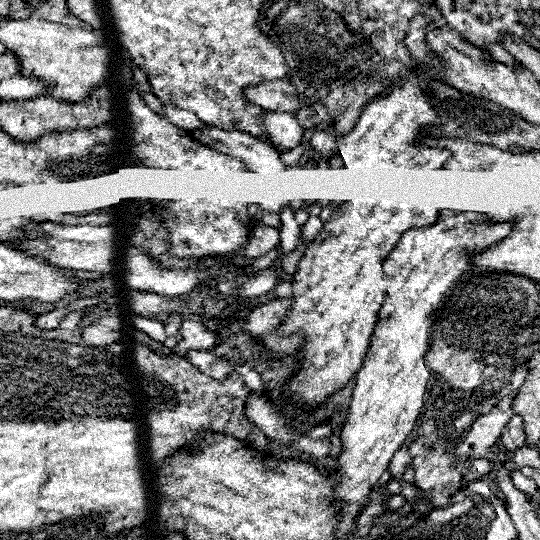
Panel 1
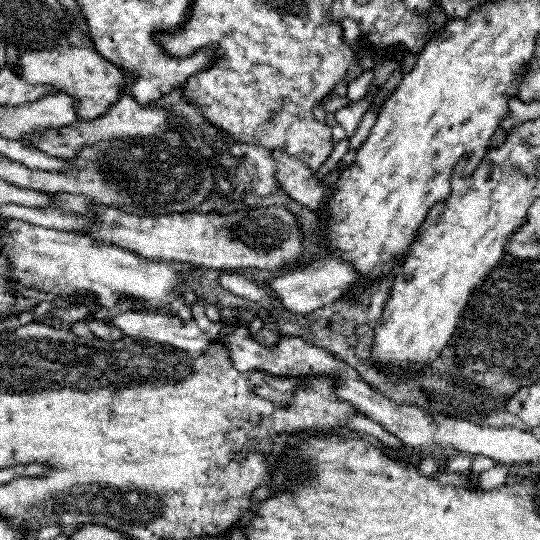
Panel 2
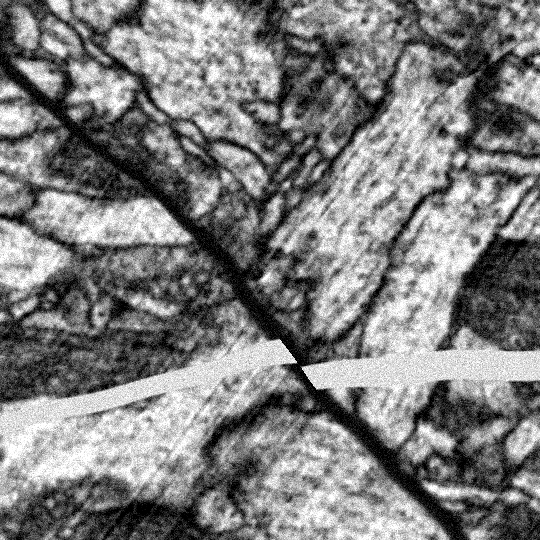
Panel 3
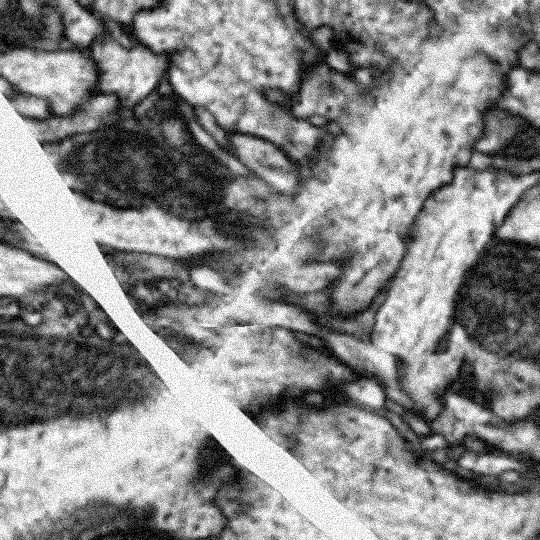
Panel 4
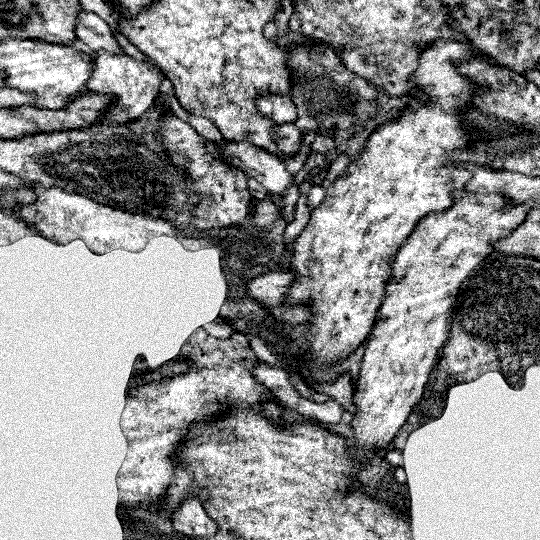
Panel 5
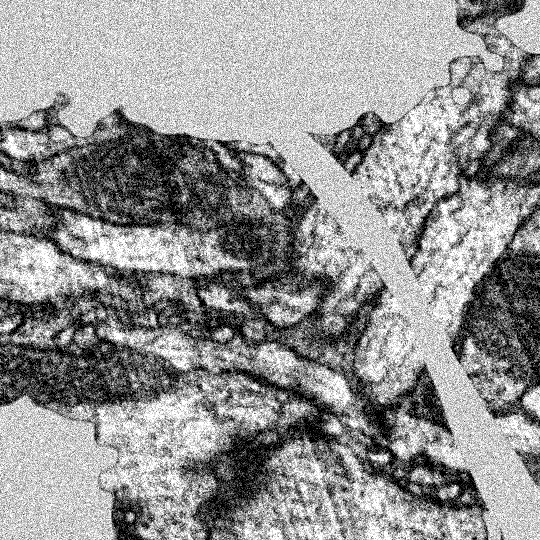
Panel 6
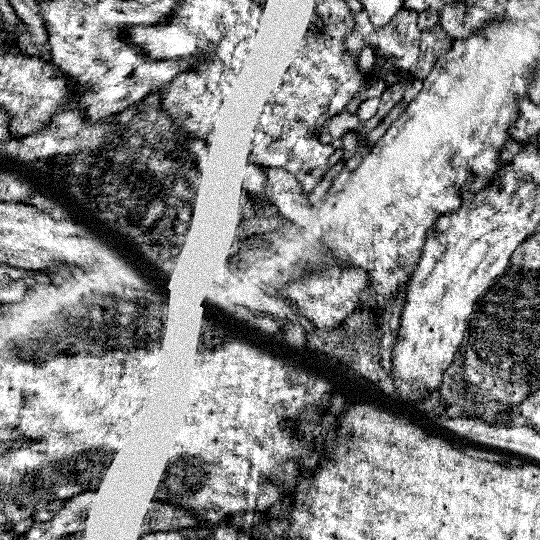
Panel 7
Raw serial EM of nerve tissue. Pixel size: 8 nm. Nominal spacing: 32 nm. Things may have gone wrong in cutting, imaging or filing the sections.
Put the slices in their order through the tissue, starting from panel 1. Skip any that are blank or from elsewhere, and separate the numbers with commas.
1, 5, 3, 4, 6, 7, 2

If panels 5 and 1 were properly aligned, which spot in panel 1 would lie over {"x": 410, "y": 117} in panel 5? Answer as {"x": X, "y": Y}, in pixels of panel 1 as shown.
{"x": 396, "y": 88}

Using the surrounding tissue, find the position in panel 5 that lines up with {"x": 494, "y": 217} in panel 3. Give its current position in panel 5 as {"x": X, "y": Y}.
{"x": 497, "y": 233}

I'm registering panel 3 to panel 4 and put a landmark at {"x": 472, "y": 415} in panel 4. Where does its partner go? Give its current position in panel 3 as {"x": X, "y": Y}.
{"x": 441, "y": 439}

